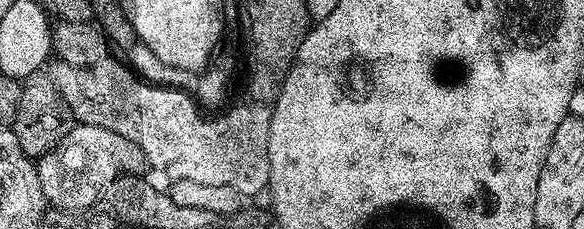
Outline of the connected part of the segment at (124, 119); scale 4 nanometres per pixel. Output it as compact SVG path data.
M60 61L57 62L56 68L51 68L51 77L76 123L98 125L102 129L110 129L110 133L118 133L134 141L134 145L140 147L147 166L149 168L152 166L154 170L168 175L169 180L198 181L201 185L230 185L230 189L238 189L238 193L242 193L245 197L252 197L268 187L270 181L268 142L272 112L267 106L232 107L217 119L204 119L205 112L187 91L177 91L175 87L161 87L147 82L123 62L120 63L107 61L95 67L72 67Z

